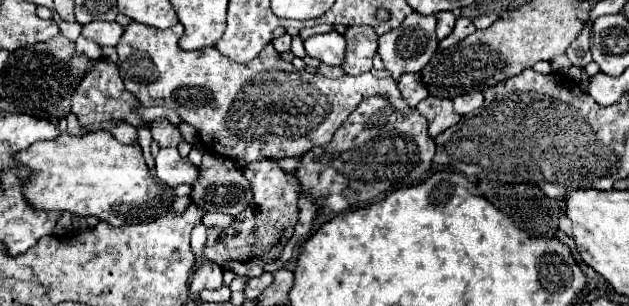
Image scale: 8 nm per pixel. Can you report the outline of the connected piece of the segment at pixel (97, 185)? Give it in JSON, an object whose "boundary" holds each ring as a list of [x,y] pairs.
{"boundary":[[[92,130],[84,136],[72,136],[64,132],[56,140],[32,144],[28,150],[16,154],[16,158],[28,170],[32,170],[32,176],[24,184],[24,198],[38,210],[68,210],[78,216],[98,216],[112,226],[126,226],[168,214],[172,210],[172,202],[176,200],[174,190],[160,186],[152,176],[150,166],[144,162],[140,144],[122,144],[112,136],[110,130]]]}

